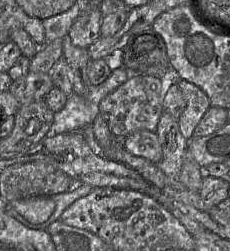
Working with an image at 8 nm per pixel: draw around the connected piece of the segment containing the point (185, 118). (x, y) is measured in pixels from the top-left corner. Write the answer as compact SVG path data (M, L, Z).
M179 78L176 79L176 83L185 99L185 108L178 118L179 128L182 135L190 139L211 104L207 95L196 85Z

